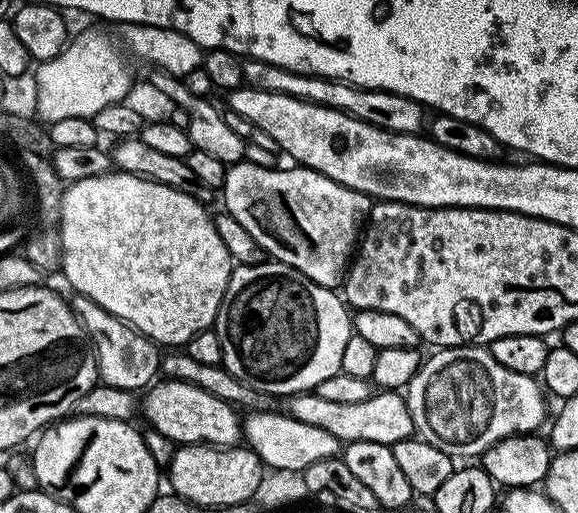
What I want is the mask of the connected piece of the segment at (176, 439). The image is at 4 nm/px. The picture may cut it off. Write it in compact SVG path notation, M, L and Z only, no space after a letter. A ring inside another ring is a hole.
M161 380L150 385L145 396L143 418L145 414L148 425L167 436L174 444L208 444L228 448L242 441L242 415L228 402L219 400L219 396L211 396L211 392L203 392L203 388L195 384Z

